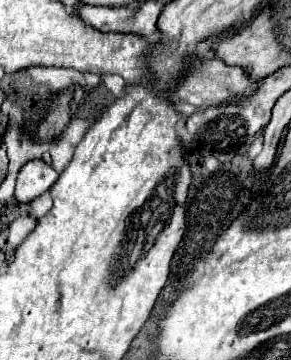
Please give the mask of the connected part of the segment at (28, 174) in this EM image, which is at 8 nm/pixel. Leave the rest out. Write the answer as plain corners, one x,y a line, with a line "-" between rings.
32,160
20,168
18,184
16,184
16,200
32,202
40,194
44,194
58,180
58,174
44,160

